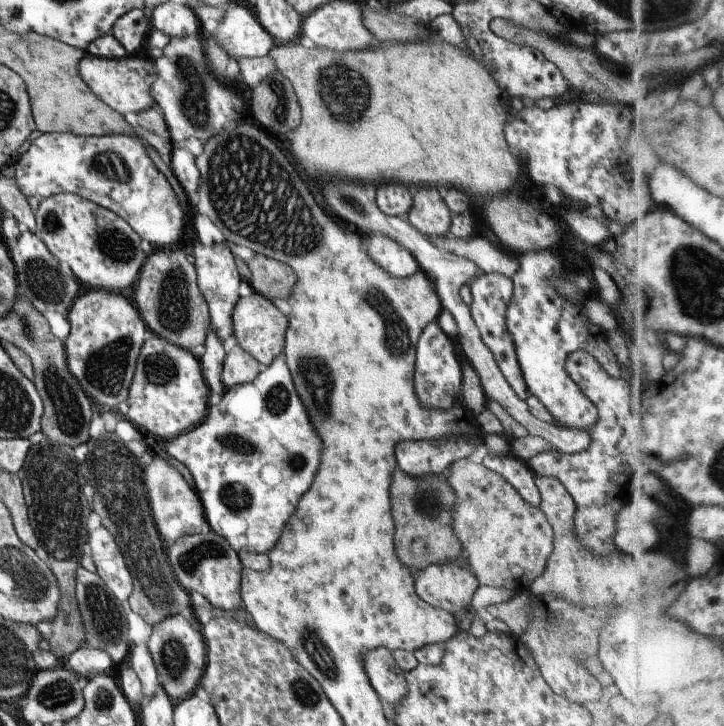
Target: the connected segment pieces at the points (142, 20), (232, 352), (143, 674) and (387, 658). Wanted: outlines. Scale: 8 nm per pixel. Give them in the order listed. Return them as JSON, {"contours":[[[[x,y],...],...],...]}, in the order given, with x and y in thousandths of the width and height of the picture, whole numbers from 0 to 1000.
{"contours":[[[[182,12],[157,32],[152,47],[169,61],[177,76],[185,76],[202,63],[209,41],[199,14]]],[[[320,470],[308,496],[305,525],[312,536],[347,528],[360,508],[362,503],[349,490]]],[[[182,888],[178,897],[178,917],[185,921],[195,939],[196,953],[202,967],[211,960],[218,948],[220,937],[214,912],[206,893],[198,888]]],[[[533,891],[510,895],[501,906],[501,915],[511,942],[530,975],[544,975],[554,968],[562,955],[561,927],[546,913],[540,895]]]]}

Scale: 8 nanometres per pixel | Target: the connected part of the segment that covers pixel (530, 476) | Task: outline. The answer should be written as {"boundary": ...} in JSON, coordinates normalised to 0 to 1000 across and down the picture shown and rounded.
{"boundary":[[[671,625],[667,638],[681,649],[691,652],[733,696],[743,698],[747,693],[747,680],[739,665],[739,653],[718,632],[710,628],[692,629]]]}

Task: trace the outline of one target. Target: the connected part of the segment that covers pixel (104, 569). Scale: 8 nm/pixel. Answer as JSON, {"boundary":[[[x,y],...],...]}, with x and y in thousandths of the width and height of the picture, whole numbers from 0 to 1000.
{"boundary":[[[141,723],[128,733],[122,733],[120,748],[127,756],[127,769],[137,795],[163,822],[163,826],[178,826],[185,806],[182,789],[159,741]]]}

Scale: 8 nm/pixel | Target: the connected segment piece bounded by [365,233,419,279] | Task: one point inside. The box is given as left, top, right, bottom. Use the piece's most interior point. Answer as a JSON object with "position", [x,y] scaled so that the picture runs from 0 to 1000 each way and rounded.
{"position":[536,348]}

